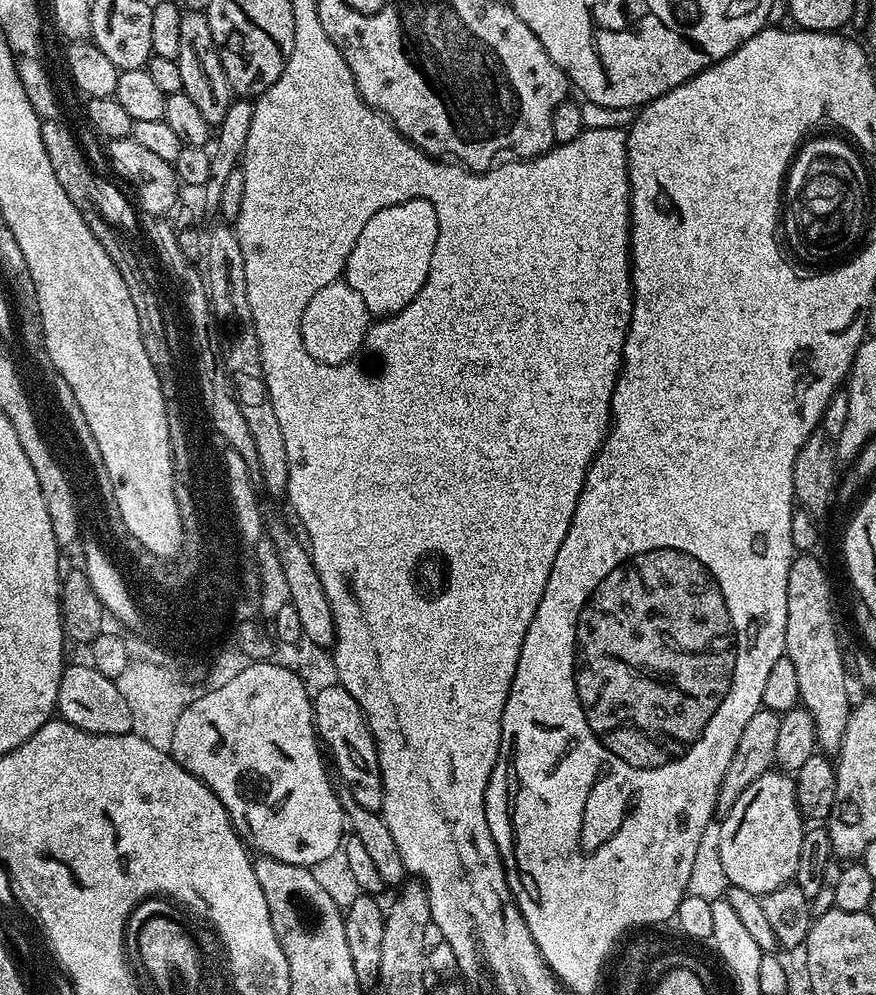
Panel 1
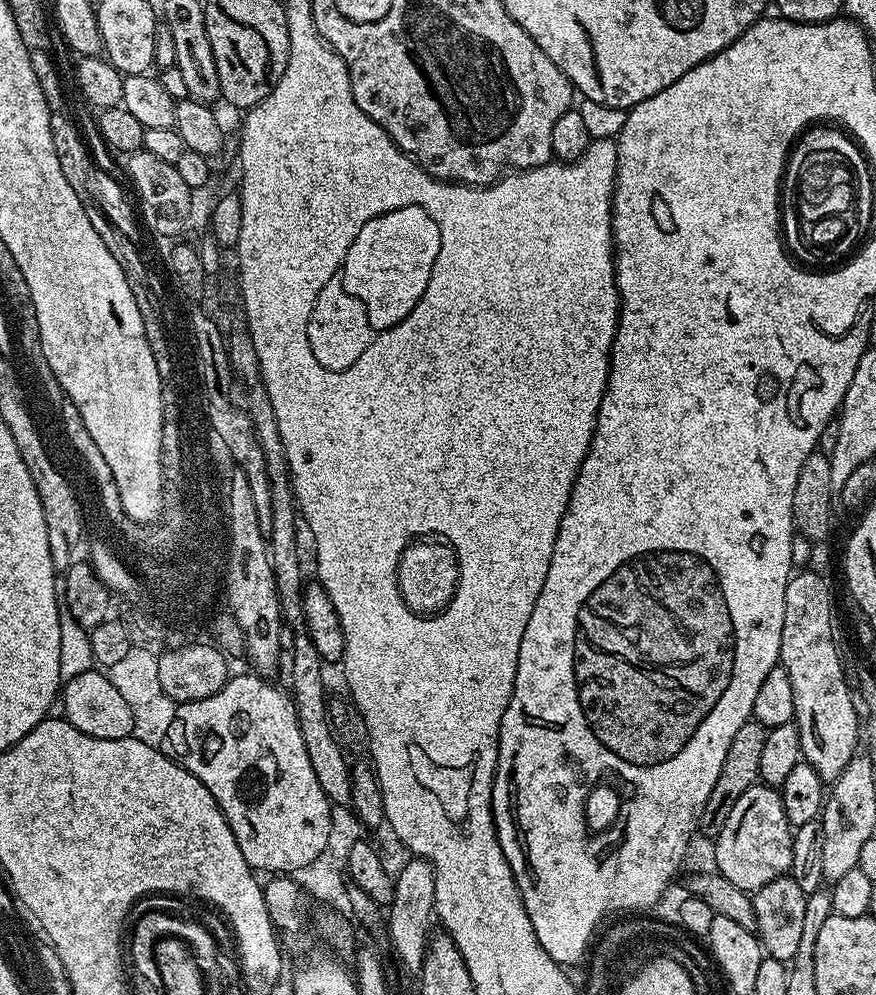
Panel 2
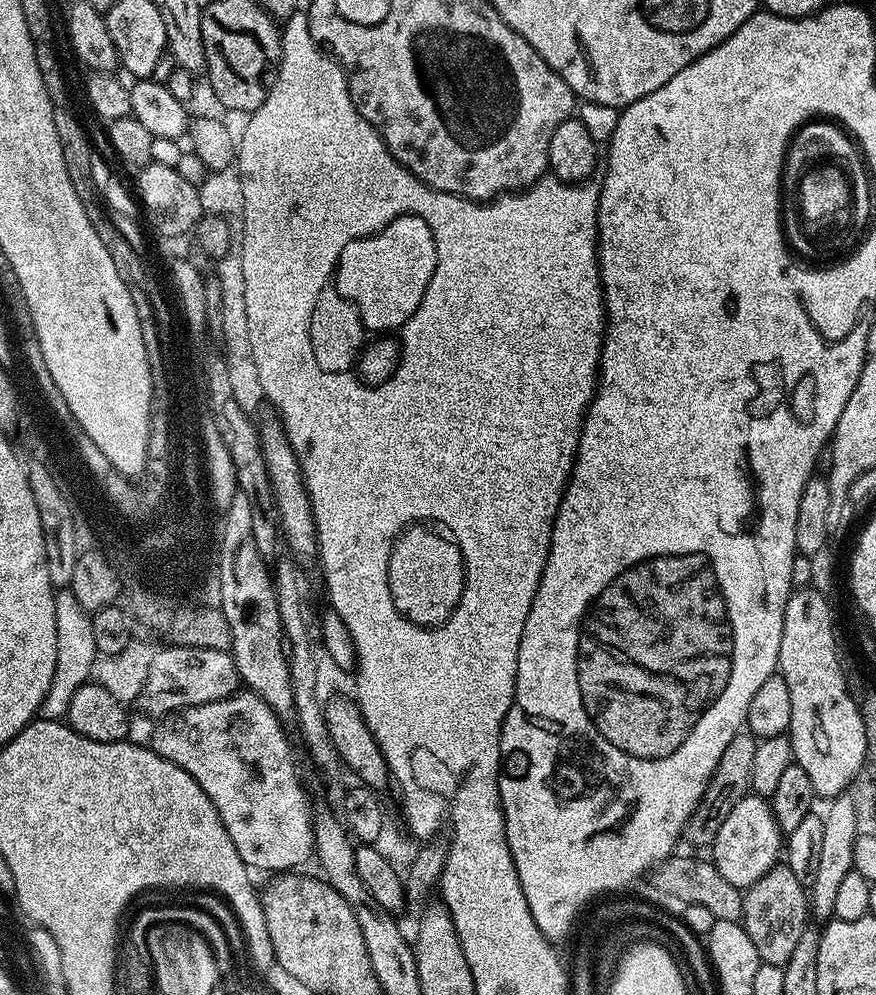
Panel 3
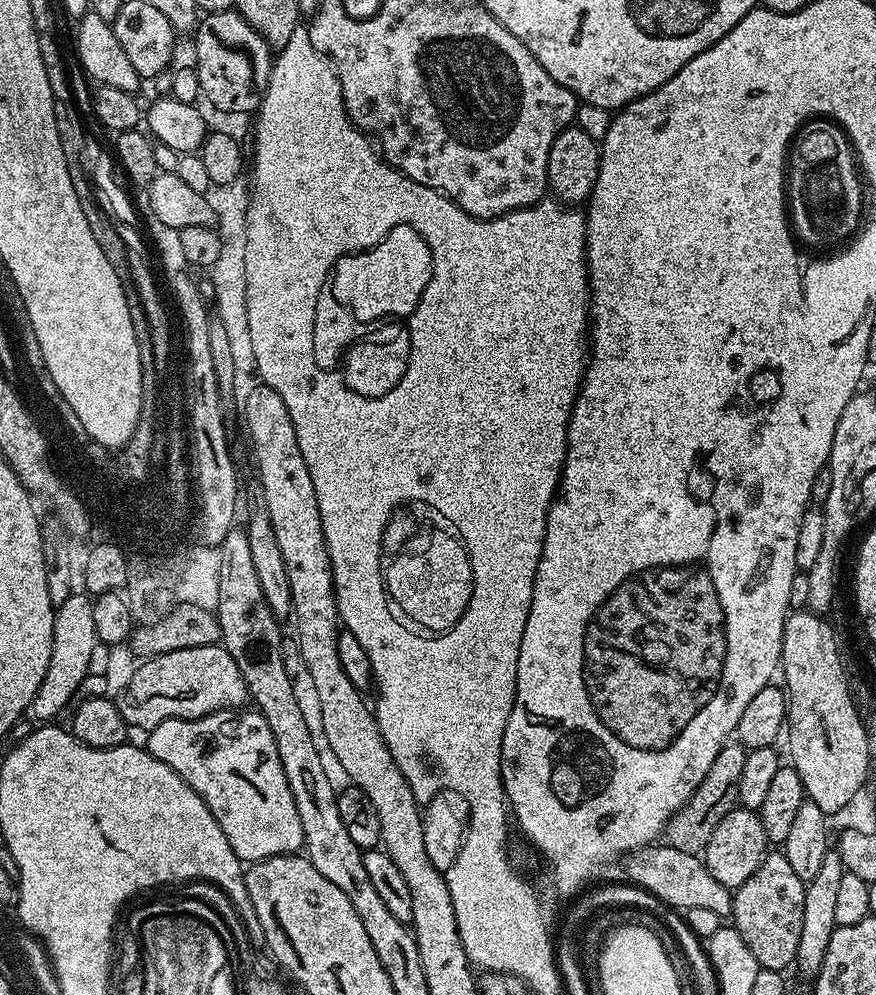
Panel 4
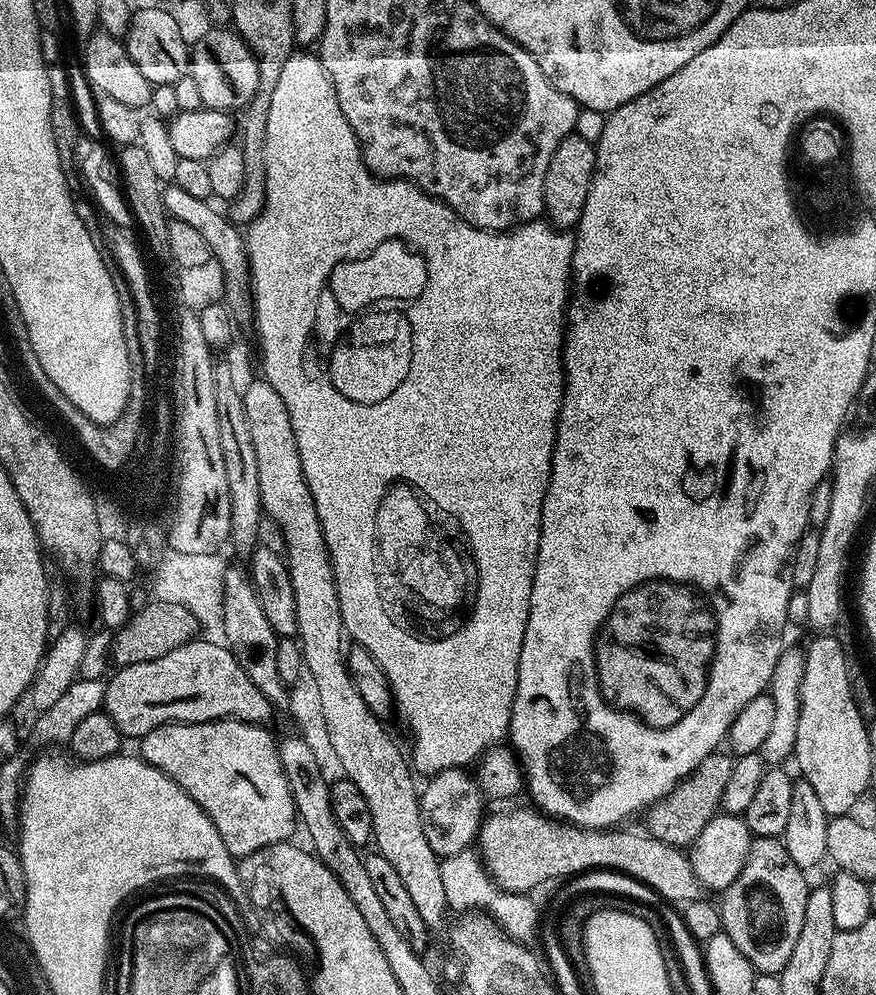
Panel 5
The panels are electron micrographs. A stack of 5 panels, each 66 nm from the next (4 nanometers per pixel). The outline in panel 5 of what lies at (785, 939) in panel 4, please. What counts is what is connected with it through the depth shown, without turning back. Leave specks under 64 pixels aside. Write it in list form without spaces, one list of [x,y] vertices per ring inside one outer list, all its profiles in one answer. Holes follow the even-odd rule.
[[[757,836],[753,839],[742,874],[724,889],[719,901],[720,927],[746,954],[757,973],[779,974],[790,962],[790,953],[798,943],[798,933],[802,931],[802,917],[806,914],[806,898],[810,883],[805,869],[799,868],[790,858],[780,838]]]

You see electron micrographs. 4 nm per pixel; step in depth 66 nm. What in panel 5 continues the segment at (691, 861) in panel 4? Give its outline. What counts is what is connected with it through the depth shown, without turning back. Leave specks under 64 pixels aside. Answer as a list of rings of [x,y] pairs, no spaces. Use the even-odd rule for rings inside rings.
[[[527,807],[489,815],[480,825],[479,859],[494,883],[505,892],[528,894],[533,891],[531,888],[547,880],[563,881],[592,869],[612,869],[641,880],[665,901],[701,899],[702,889],[687,855],[666,842],[658,842],[658,838],[647,831],[630,832],[626,826],[613,830],[565,826],[561,821],[541,814],[535,807]]]

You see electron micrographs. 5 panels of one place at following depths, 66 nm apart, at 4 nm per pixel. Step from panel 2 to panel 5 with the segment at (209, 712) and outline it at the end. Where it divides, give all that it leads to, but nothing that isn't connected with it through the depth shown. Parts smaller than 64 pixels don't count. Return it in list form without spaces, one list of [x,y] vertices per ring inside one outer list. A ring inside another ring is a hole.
[[[211,720],[201,724],[163,724],[140,737],[139,755],[143,760],[178,782],[178,786],[182,786],[182,790],[202,806],[210,822],[218,826],[218,834],[222,834],[226,850],[237,858],[254,854],[254,850],[262,850],[271,844],[285,843],[291,837],[288,835],[298,828],[296,803],[282,770],[278,740],[268,730],[259,724],[247,724],[244,720]]]

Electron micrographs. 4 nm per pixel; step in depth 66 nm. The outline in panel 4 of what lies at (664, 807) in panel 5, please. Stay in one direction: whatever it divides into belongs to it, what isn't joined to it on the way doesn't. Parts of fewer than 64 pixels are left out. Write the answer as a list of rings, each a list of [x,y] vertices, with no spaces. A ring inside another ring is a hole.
[[[729,742],[722,746],[710,770],[706,770],[704,781],[690,794],[688,801],[669,818],[668,827],[662,833],[669,848],[682,850],[686,854],[703,853],[710,834],[714,832],[714,826],[718,826],[718,822],[722,822],[725,814],[732,811],[737,803],[740,778],[747,757],[748,752],[739,742]]]

